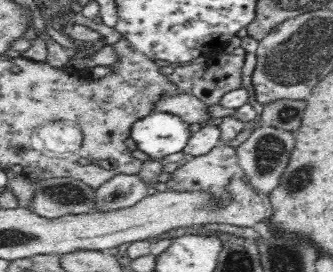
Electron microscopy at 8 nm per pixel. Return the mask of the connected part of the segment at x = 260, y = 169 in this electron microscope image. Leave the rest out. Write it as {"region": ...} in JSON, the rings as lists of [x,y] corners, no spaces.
{"region":[[[263,124],[255,126],[255,130],[249,138],[234,148],[238,156],[238,165],[241,167],[242,175],[248,180],[248,184],[257,194],[263,197],[268,196],[271,190],[275,190],[279,186],[281,174],[286,169],[294,146],[295,137],[293,132]]]}

